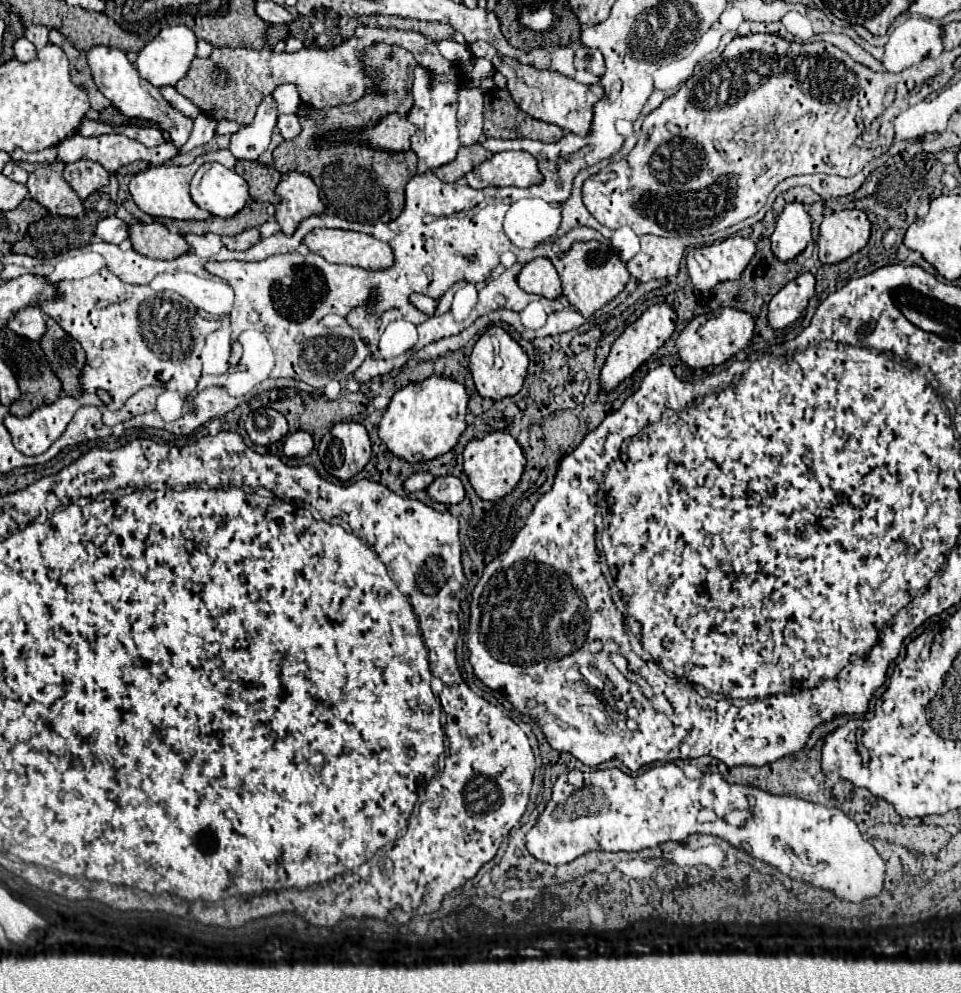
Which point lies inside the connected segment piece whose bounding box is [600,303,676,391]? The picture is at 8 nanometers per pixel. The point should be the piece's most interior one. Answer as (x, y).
(640, 341)

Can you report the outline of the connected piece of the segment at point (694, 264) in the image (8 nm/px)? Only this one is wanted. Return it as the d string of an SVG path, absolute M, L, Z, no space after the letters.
M740 235L708 247L690 249L686 261L692 285L700 291L708 291L722 281L738 279L754 257L754 251L756 243Z

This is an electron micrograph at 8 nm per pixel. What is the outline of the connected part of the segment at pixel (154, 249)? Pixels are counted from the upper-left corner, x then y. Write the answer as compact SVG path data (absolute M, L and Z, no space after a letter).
M138 223L130 227L134 249L150 259L176 259L188 253L190 245L182 235L170 233L162 223Z

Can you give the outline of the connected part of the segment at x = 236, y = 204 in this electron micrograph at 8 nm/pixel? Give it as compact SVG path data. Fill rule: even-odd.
M204 163L190 183L192 201L218 217L236 215L248 201L248 183L220 163Z

